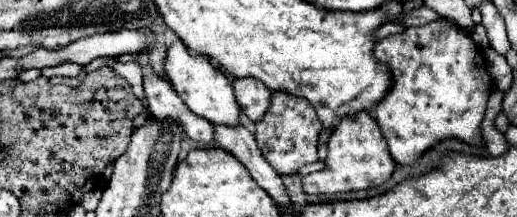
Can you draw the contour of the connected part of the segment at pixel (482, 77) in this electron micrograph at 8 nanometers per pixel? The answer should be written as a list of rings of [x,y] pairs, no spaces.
[[[434,21],[424,27],[410,27],[400,35],[390,35],[376,45],[376,57],[392,67],[394,85],[374,109],[374,119],[378,121],[390,153],[400,165],[414,165],[430,147],[446,139],[458,139],[472,147],[484,145],[482,121],[486,115],[486,103],[494,89],[492,77],[486,69],[482,51],[472,41],[468,31],[456,27],[450,21]]]

